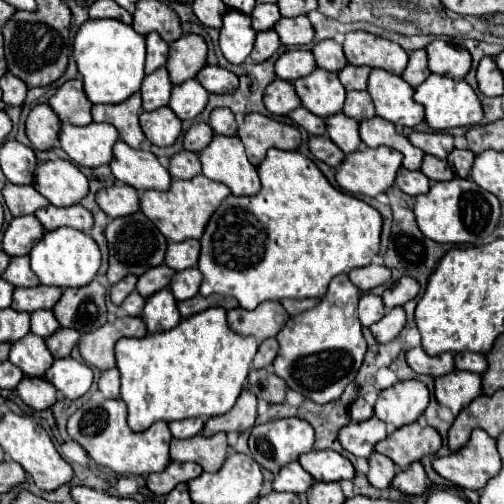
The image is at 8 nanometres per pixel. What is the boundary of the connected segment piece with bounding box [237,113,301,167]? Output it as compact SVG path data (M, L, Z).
M259 113L245 115L245 123L239 127L237 135L243 141L247 157L255 167L265 159L267 149L277 147L293 151L301 143L301 133L295 125L277 123L275 119Z

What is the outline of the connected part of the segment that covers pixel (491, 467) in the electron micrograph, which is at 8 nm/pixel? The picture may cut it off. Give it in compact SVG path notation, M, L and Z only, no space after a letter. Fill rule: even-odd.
M475 429L469 443L447 457L437 457L433 469L447 481L463 489L483 489L491 477L499 473L503 461L497 451L497 441L483 429Z

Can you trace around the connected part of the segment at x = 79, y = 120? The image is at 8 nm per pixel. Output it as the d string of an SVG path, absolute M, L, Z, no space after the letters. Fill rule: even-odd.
M71 79L57 89L57 93L49 99L49 105L59 115L63 123L71 125L87 125L93 121L91 117L91 101L83 93L81 79Z

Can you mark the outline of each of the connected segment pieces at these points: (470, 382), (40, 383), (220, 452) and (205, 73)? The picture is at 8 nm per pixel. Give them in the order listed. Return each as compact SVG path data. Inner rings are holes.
M455 371L435 379L435 397L439 405L449 407L455 415L481 395L481 375L471 371Z
M23 377L17 385L17 393L21 401L31 407L33 411L45 411L51 409L57 401L57 389L41 377Z
M217 433L213 437L195 435L191 439L173 439L171 443L171 459L173 461L193 461L203 467L203 471L215 473L223 467L227 459L229 445L225 433Z
M205 65L197 81L209 91L209 93L233 93L239 87L239 77L219 65Z

